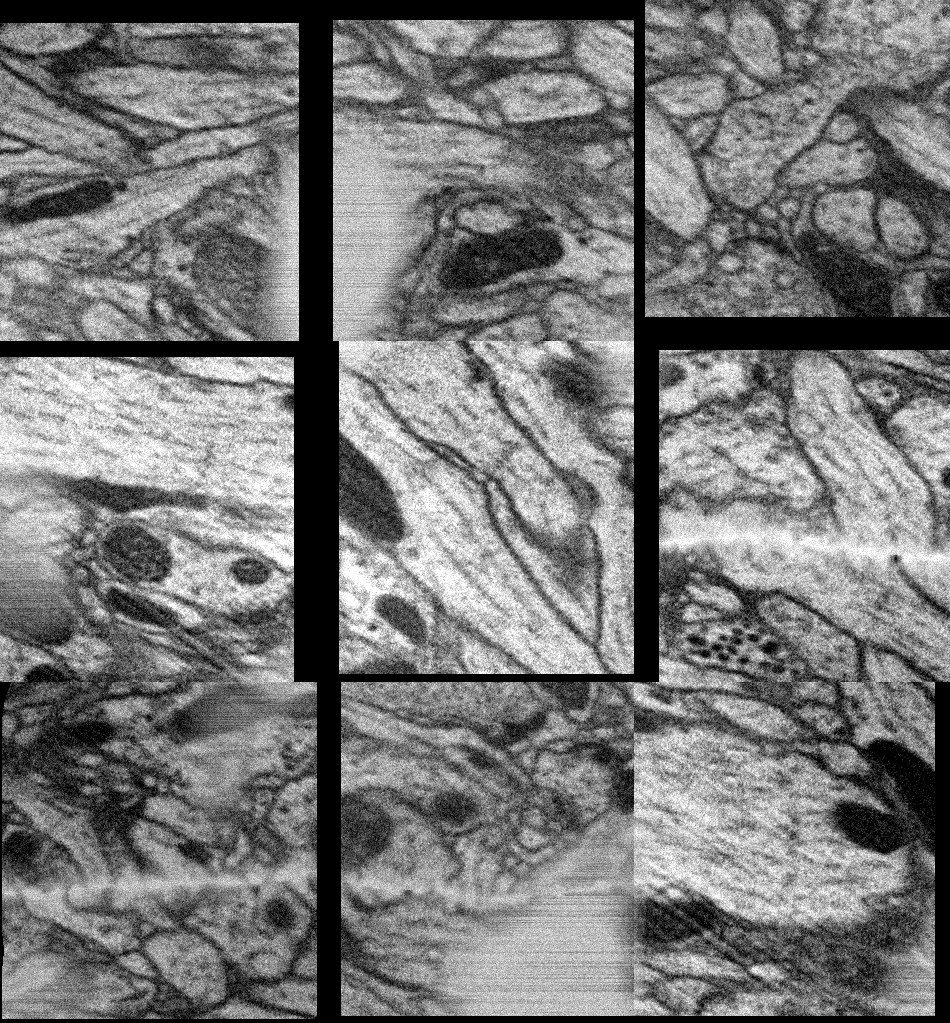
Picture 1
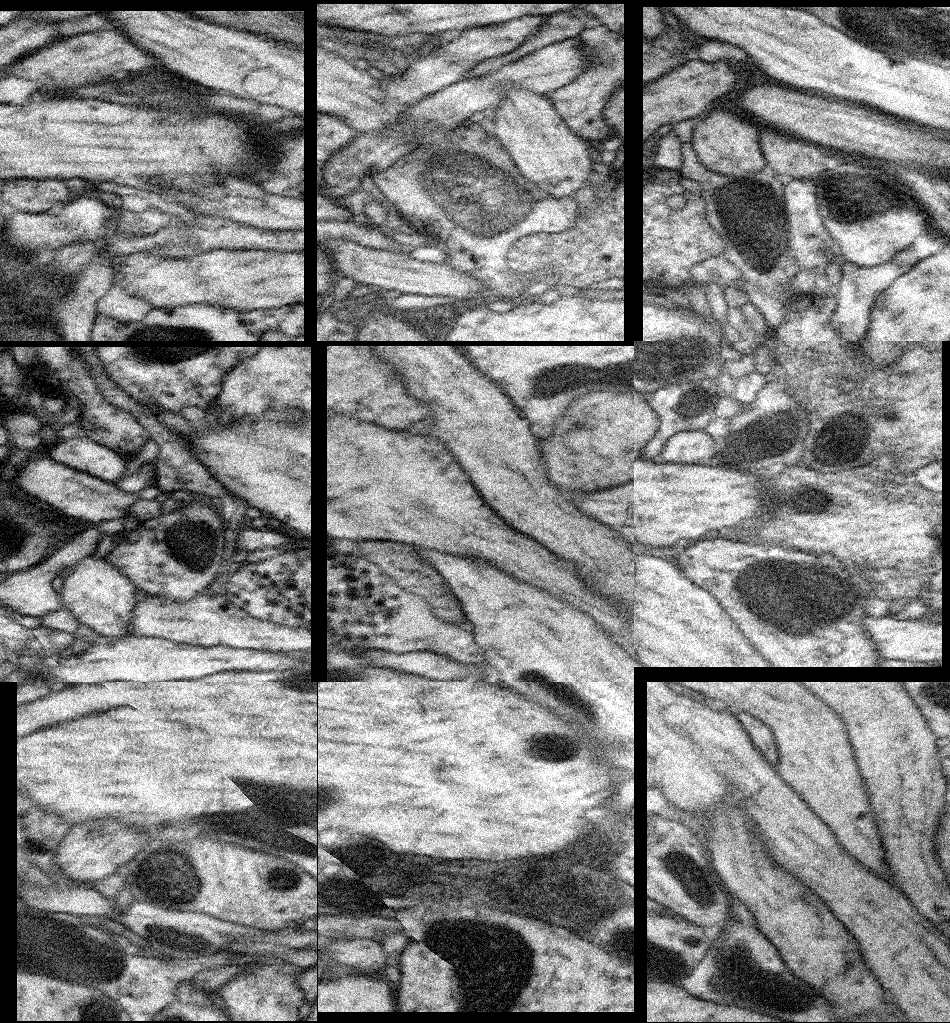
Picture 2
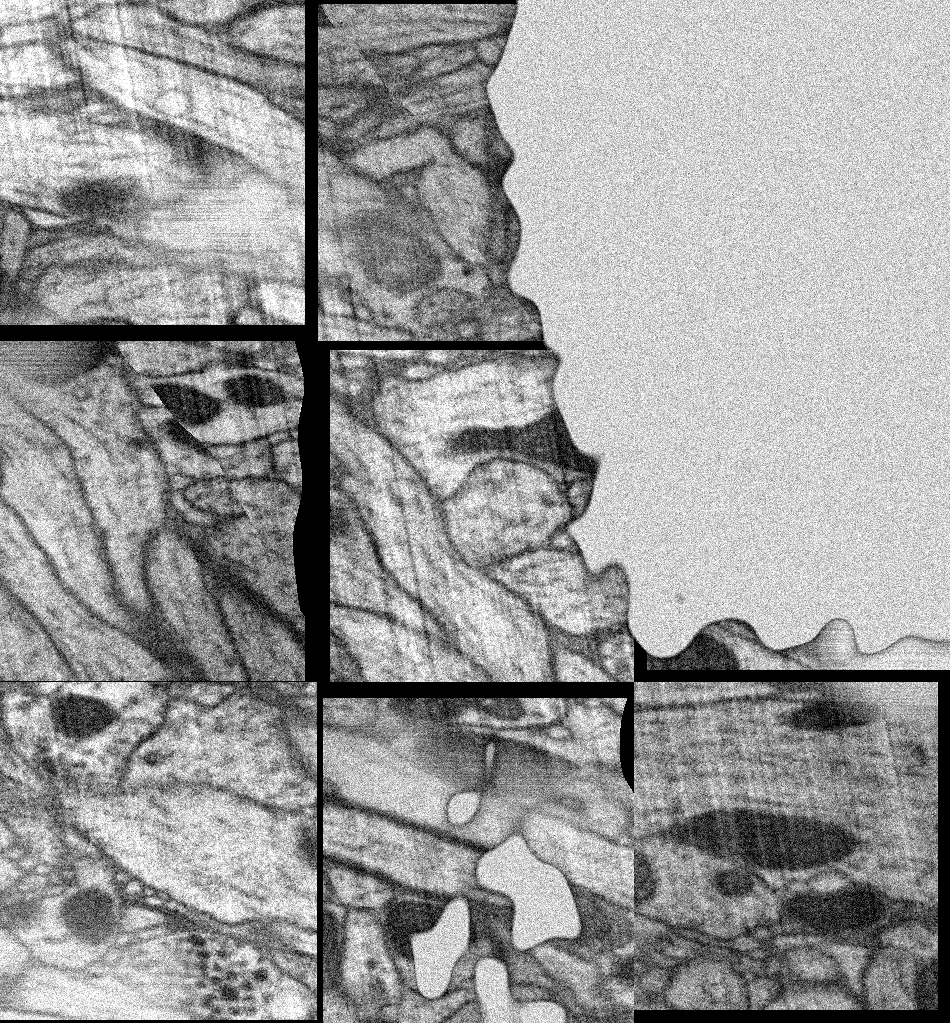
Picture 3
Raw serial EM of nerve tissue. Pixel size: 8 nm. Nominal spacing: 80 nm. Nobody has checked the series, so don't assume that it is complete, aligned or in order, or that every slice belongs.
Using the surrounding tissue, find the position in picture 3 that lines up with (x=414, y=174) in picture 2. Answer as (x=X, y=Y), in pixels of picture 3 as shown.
(x=331, y=229)

